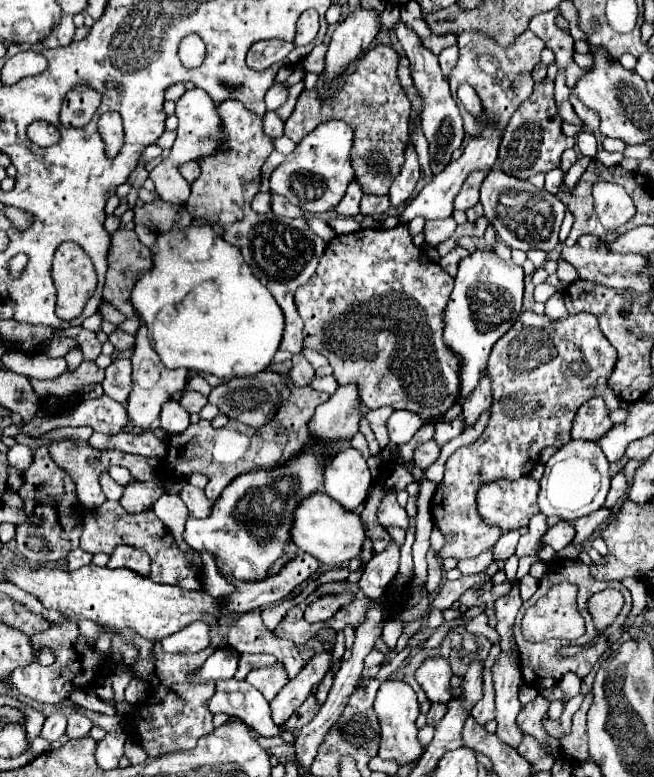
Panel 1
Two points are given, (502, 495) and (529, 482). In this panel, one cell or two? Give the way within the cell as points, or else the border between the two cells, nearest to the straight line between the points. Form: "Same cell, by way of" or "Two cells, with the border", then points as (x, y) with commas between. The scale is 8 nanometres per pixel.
Same cell, by way of (510, 496)

